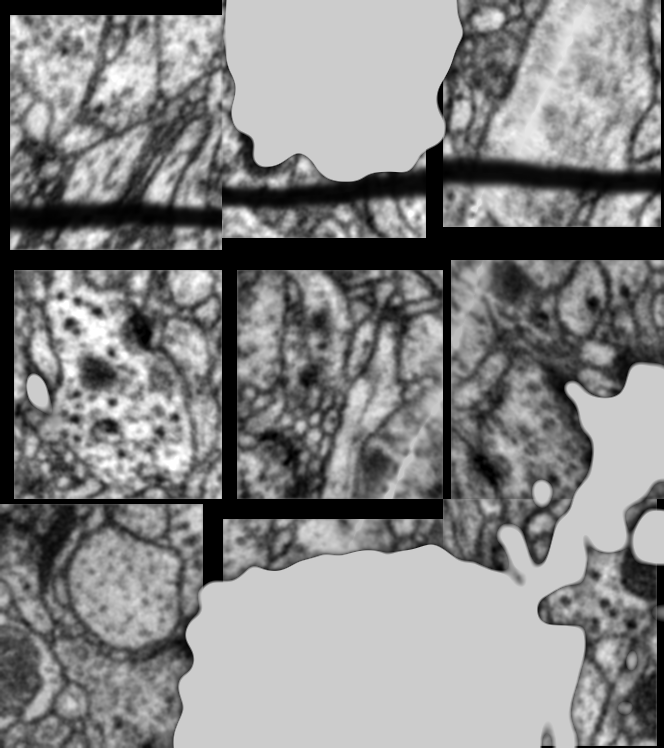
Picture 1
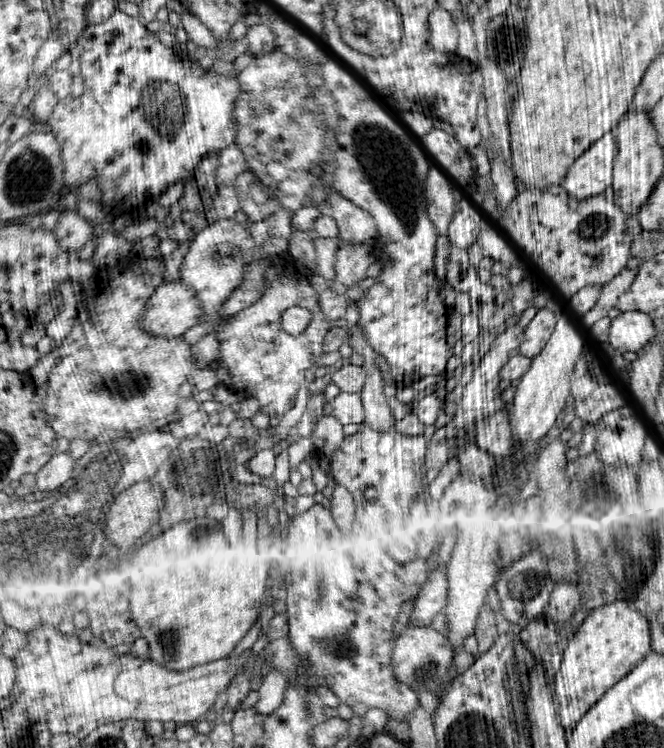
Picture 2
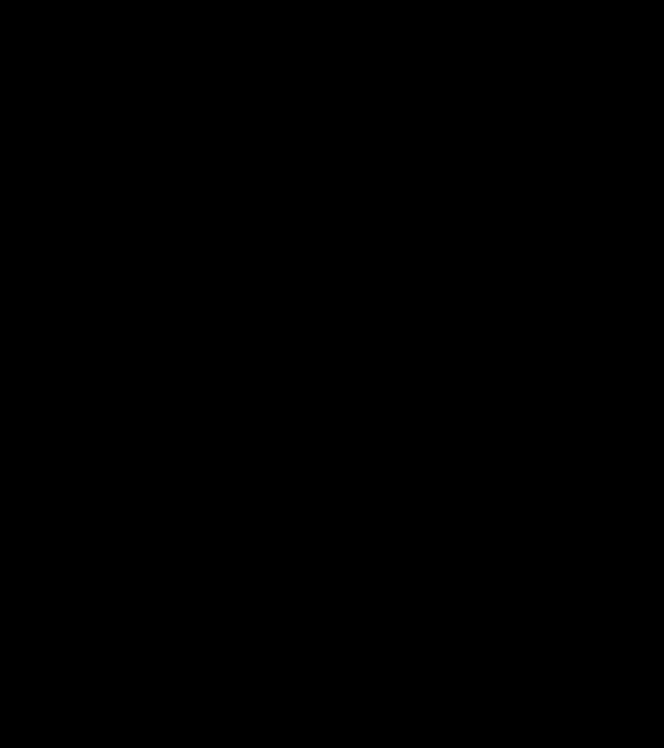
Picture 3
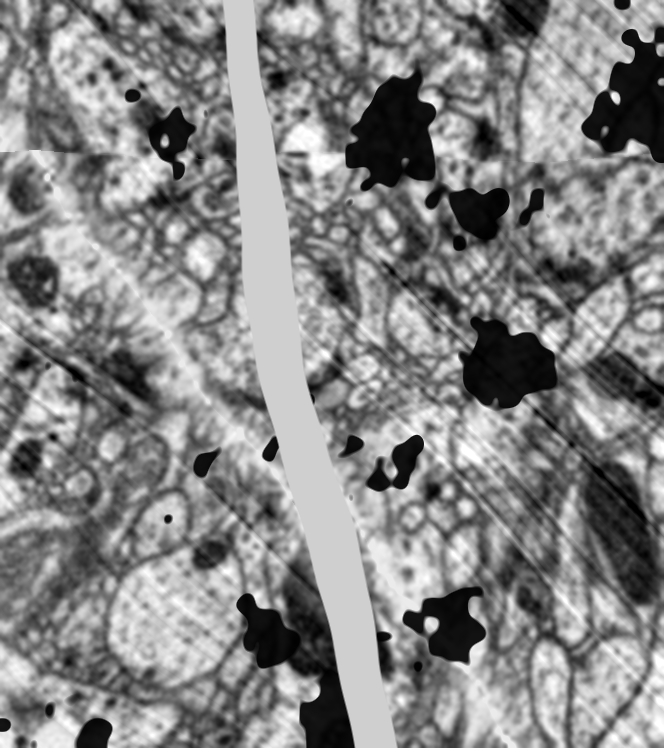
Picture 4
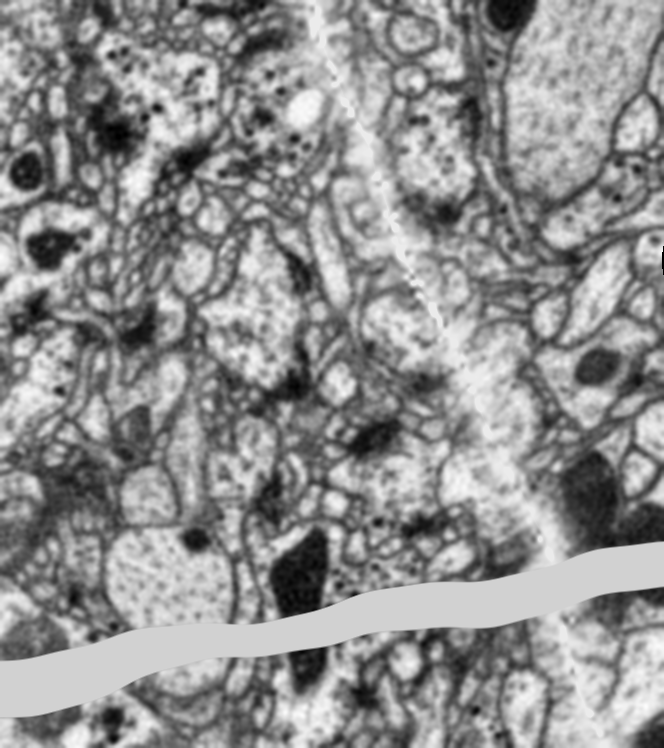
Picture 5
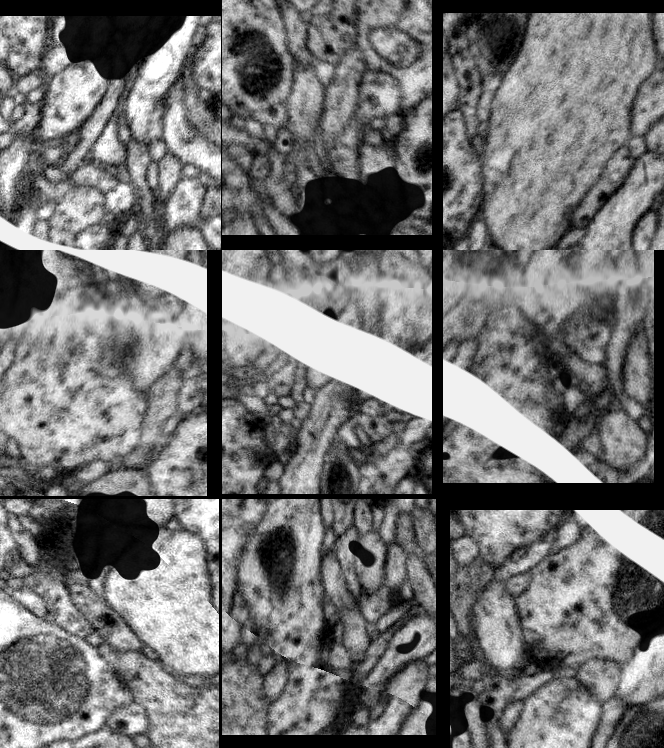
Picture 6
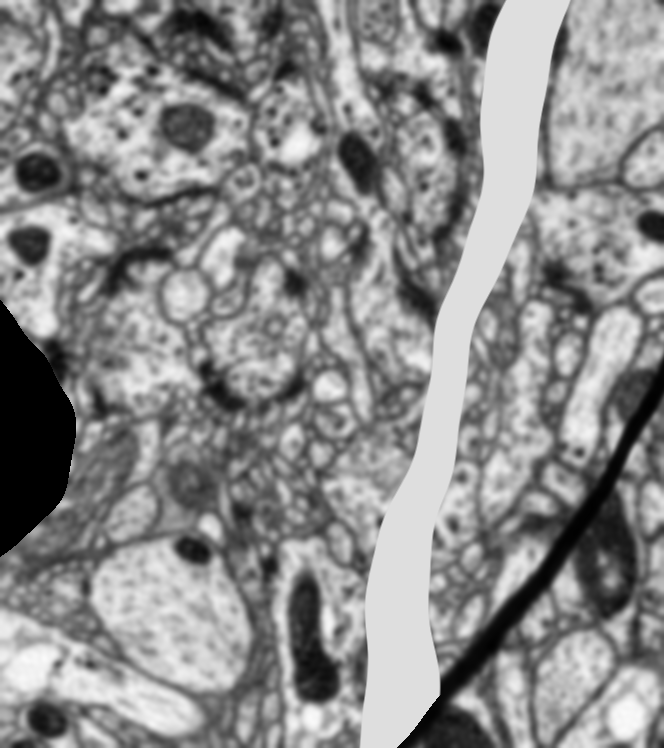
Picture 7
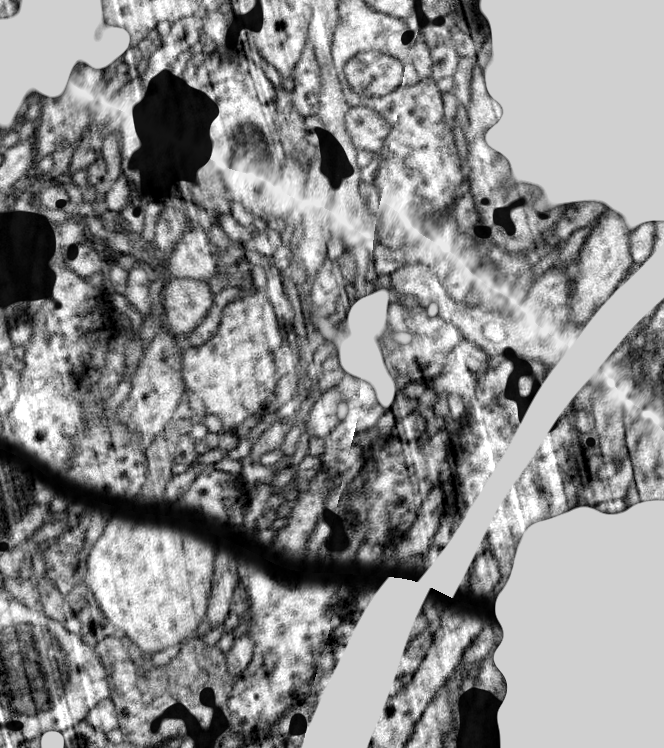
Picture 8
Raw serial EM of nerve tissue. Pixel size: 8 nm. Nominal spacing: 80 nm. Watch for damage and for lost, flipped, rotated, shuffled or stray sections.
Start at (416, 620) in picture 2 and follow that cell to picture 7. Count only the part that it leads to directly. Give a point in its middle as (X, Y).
(467, 626)

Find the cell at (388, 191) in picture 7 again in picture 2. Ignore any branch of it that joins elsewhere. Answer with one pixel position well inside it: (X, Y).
(441, 205)

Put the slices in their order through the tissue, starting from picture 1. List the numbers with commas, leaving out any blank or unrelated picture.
1, 6, 8, 5, 4, 7, 2

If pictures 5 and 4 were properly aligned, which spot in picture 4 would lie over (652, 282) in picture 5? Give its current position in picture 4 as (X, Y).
(658, 298)

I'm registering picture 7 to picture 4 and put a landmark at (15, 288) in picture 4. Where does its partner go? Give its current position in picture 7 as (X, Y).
(9, 252)

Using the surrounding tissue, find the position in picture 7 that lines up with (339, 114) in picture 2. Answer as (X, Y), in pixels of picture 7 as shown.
(331, 121)

